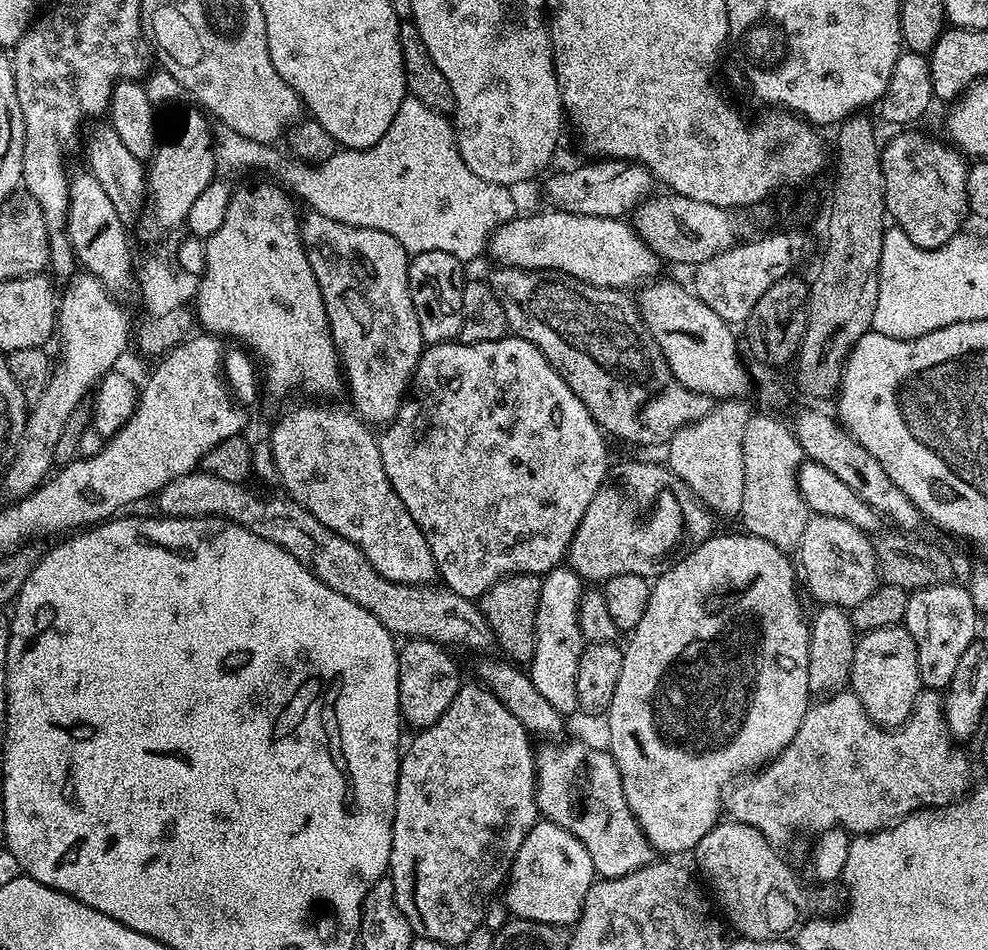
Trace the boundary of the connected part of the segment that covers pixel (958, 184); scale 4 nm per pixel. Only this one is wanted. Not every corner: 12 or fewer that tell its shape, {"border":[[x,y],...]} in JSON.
{"border":[[900,130],[880,153],[884,207],[941,248],[968,212],[953,145]]}

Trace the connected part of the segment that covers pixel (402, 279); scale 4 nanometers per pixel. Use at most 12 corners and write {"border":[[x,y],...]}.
{"border":[[311,210],[300,241],[351,407],[392,423],[426,347],[410,255]]}

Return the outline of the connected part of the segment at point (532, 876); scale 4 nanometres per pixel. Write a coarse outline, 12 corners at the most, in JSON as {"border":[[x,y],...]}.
{"border":[[541,819],[506,881],[518,920],[575,925],[597,879],[586,846]]}

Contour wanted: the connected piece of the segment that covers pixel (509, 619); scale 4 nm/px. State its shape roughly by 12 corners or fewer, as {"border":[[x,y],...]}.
{"border":[[506,576],[479,597],[492,639],[531,665],[541,577]]}

